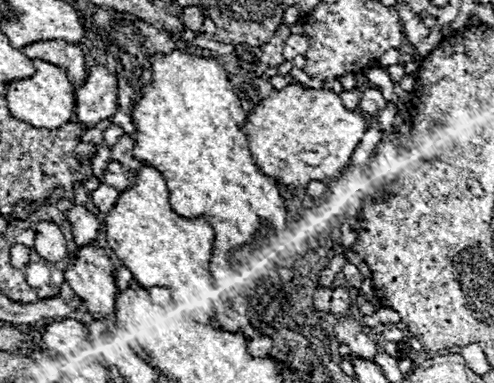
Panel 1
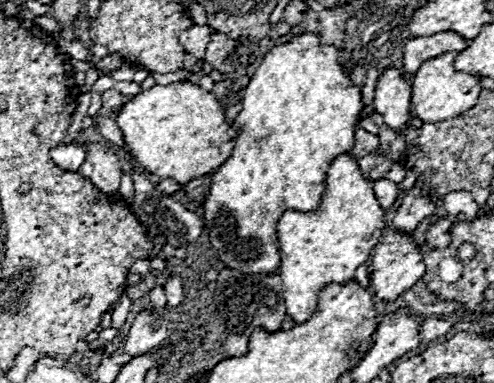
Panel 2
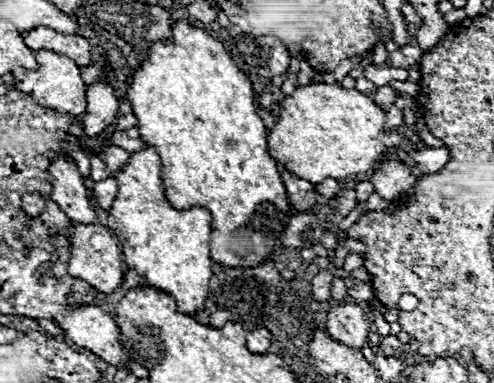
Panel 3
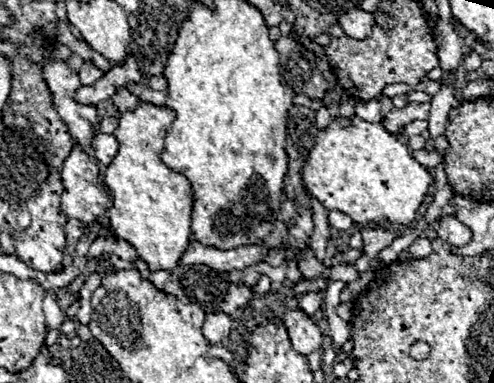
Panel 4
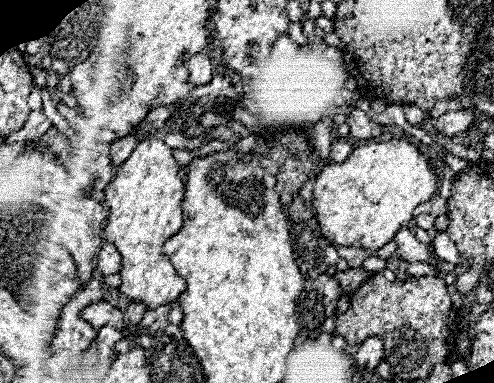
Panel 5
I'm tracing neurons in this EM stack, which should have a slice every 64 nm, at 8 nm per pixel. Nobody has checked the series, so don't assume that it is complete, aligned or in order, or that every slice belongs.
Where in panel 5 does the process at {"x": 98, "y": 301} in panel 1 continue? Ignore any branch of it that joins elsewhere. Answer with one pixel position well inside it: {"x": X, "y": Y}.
{"x": 80, "y": 216}

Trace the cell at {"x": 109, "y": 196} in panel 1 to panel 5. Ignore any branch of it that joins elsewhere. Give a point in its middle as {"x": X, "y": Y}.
{"x": 109, "y": 262}

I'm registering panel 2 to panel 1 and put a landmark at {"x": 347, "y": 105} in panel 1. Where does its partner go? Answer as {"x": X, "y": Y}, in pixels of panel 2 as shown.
{"x": 140, "y": 101}

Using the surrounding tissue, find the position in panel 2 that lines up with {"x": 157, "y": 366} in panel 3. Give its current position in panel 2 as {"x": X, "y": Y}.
{"x": 336, "y": 366}

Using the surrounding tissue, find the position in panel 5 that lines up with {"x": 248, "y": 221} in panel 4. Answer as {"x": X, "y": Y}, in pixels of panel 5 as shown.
{"x": 242, "y": 168}

